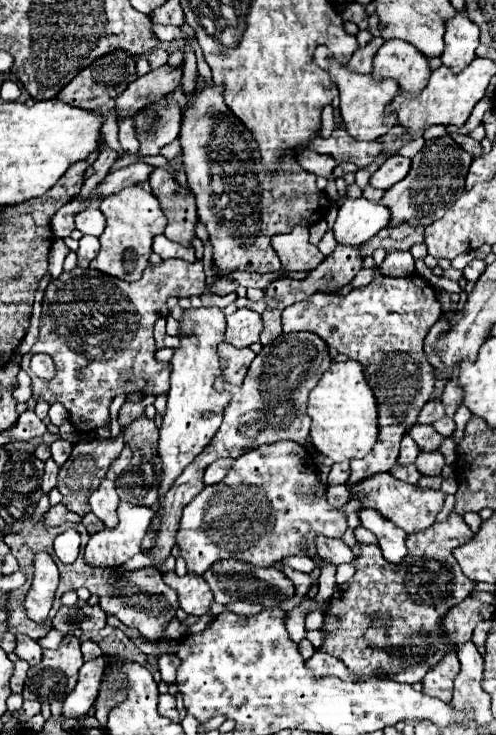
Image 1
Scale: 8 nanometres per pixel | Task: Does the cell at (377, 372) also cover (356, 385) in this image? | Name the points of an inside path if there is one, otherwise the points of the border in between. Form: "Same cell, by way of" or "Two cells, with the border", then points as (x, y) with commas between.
Two cells, with the border (349, 462), (352, 459), (362, 459), (362, 457), (368, 455), (376, 444), (379, 433), (378, 402), (367, 380), (367, 369), (358, 361), (350, 359)

